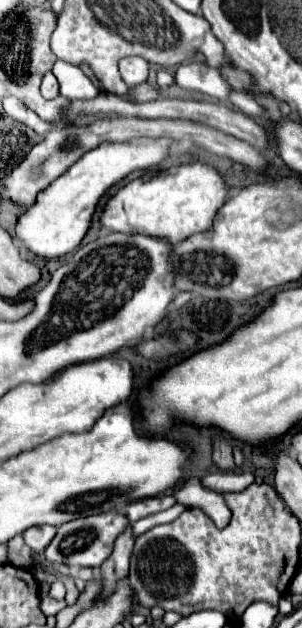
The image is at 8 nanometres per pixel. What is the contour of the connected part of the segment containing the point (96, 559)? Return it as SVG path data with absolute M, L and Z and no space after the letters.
M107 512L107 514L101 514L101 516L89 516L89 518L71 520L69 524L61 524L57 528L55 538L45 548L43 554L45 554L47 562L67 564L67 566L99 568L109 558L109 554L113 552L113 542L123 532L123 528L127 524L129 524L129 520L119 512Z

